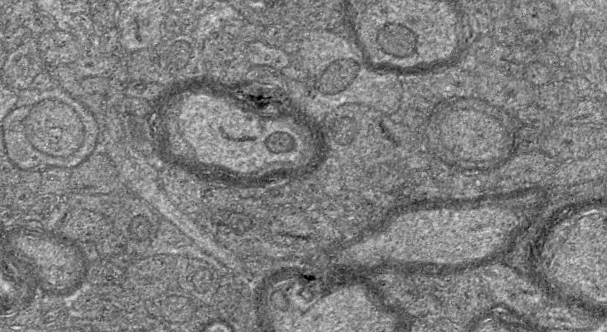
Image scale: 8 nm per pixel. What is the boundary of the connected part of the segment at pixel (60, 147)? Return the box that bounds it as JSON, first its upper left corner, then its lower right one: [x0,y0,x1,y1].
[25,100,84,157]

